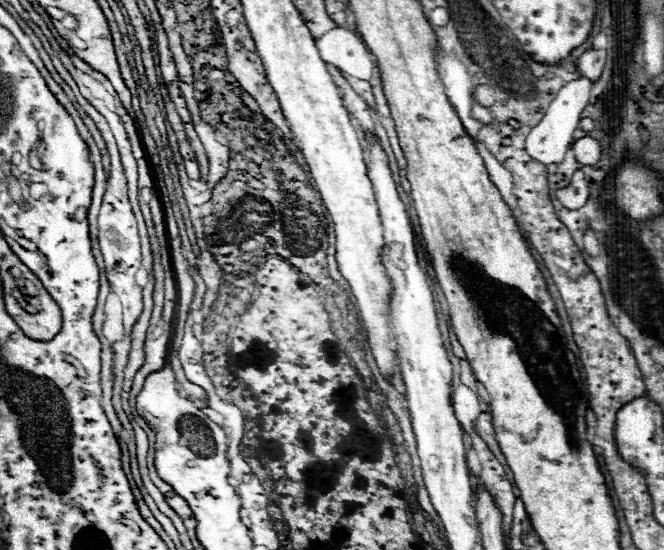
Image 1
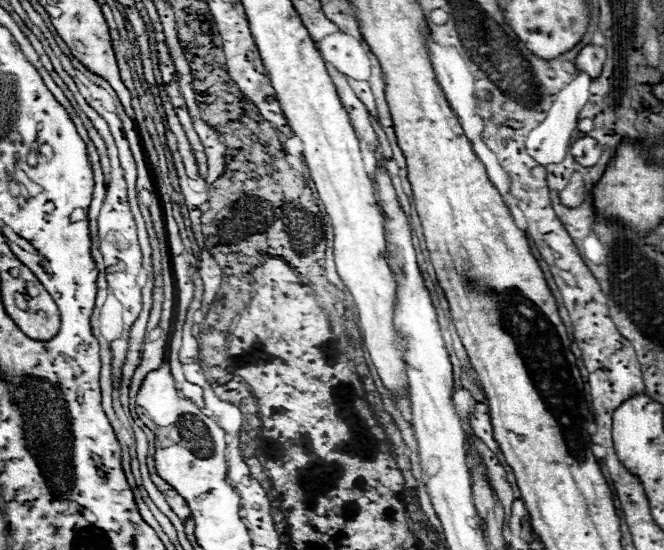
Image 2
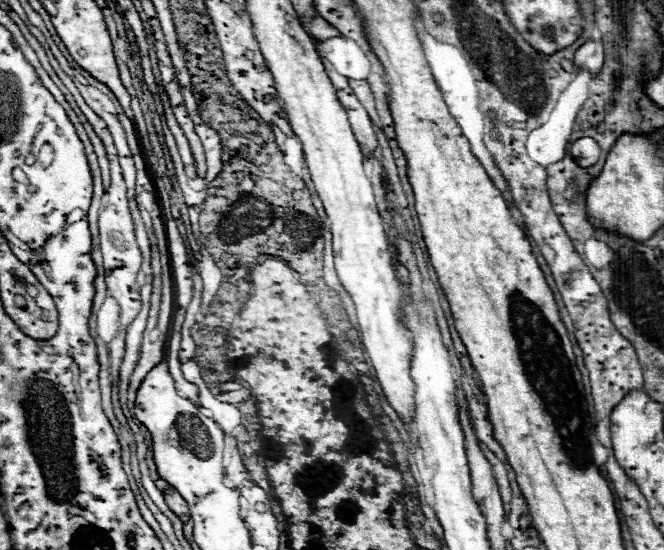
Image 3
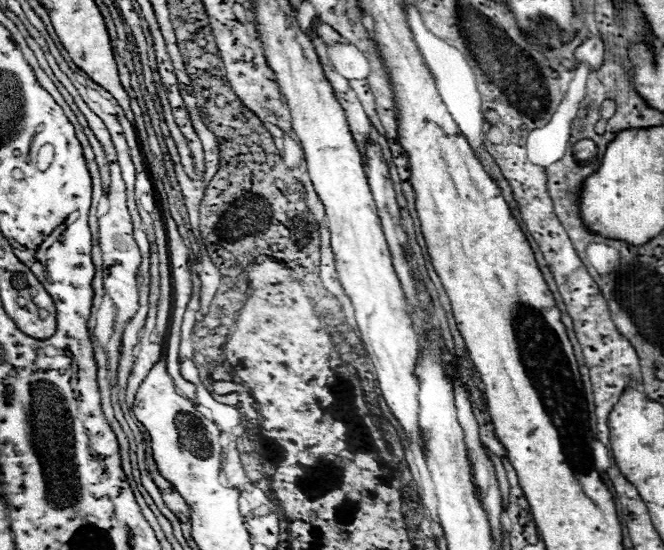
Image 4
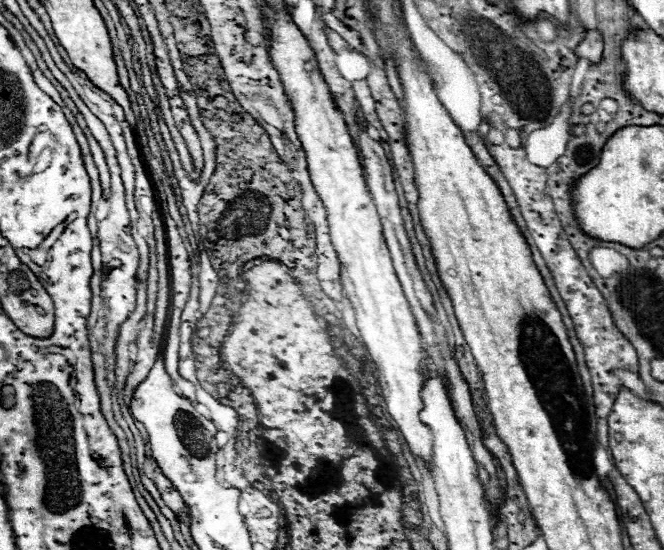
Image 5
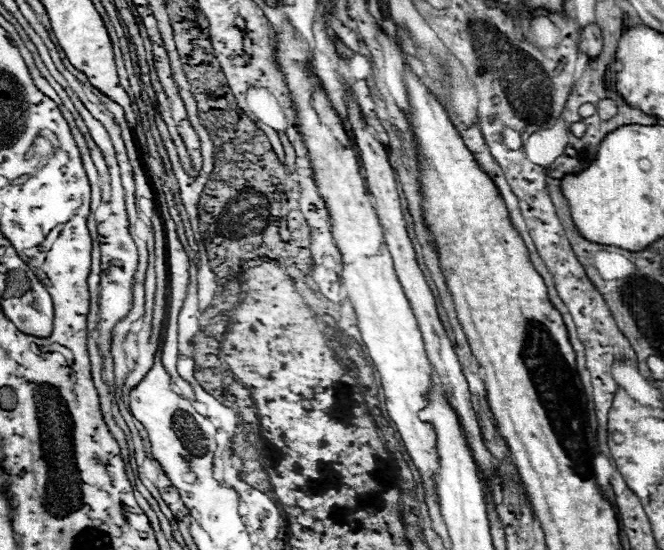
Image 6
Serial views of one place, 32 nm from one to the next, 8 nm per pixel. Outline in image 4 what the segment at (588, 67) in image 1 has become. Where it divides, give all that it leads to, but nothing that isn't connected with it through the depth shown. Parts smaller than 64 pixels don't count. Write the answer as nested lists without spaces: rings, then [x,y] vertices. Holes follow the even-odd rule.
[[[592,36],[592,38],[588,38],[584,44],[580,44],[576,48],[574,56],[576,56],[578,64],[586,62],[592,70],[598,70],[600,64],[602,64],[602,60],[604,60],[604,44],[602,44],[600,38]]]

